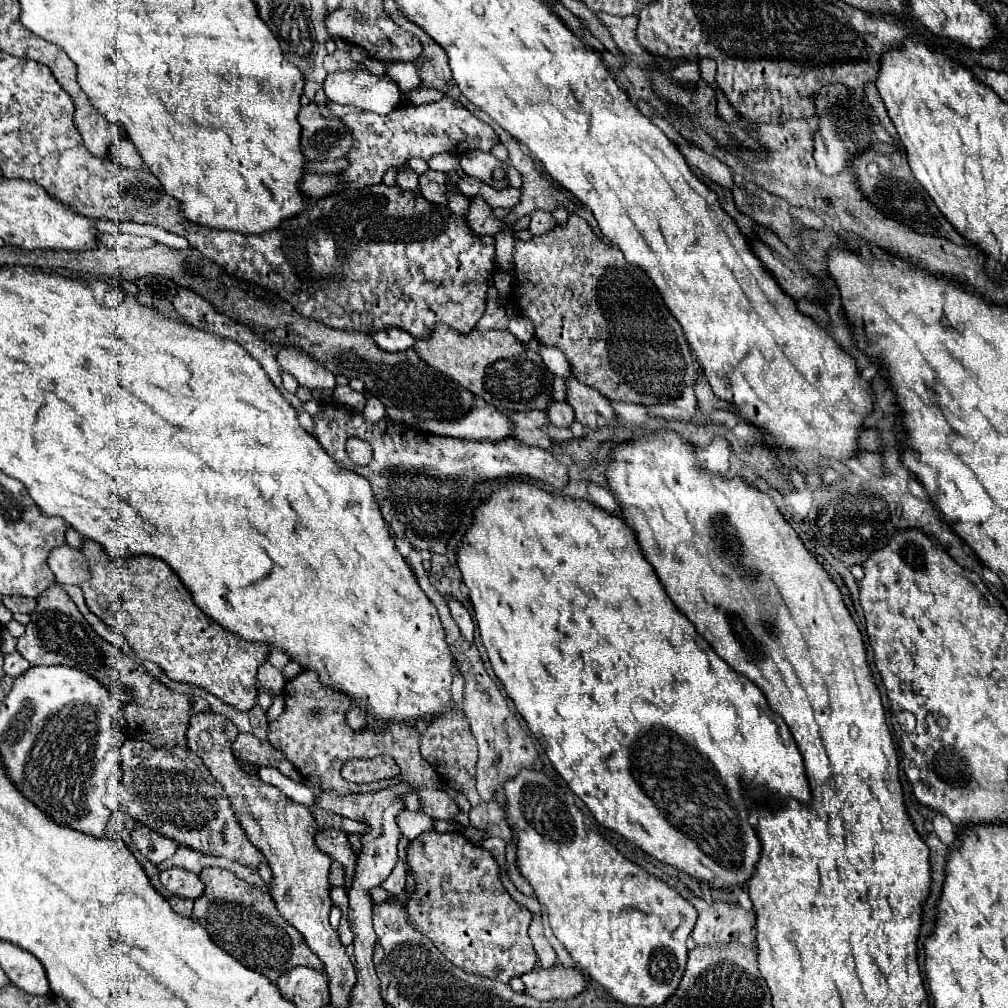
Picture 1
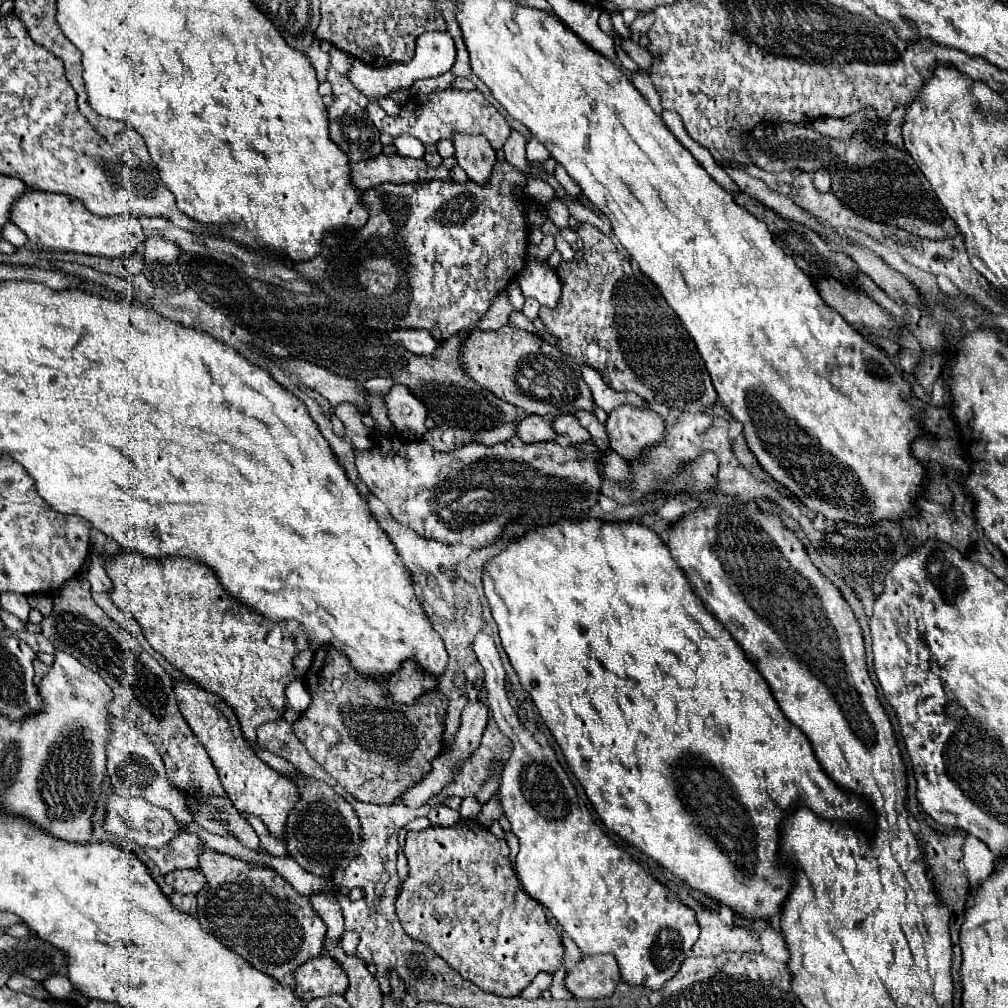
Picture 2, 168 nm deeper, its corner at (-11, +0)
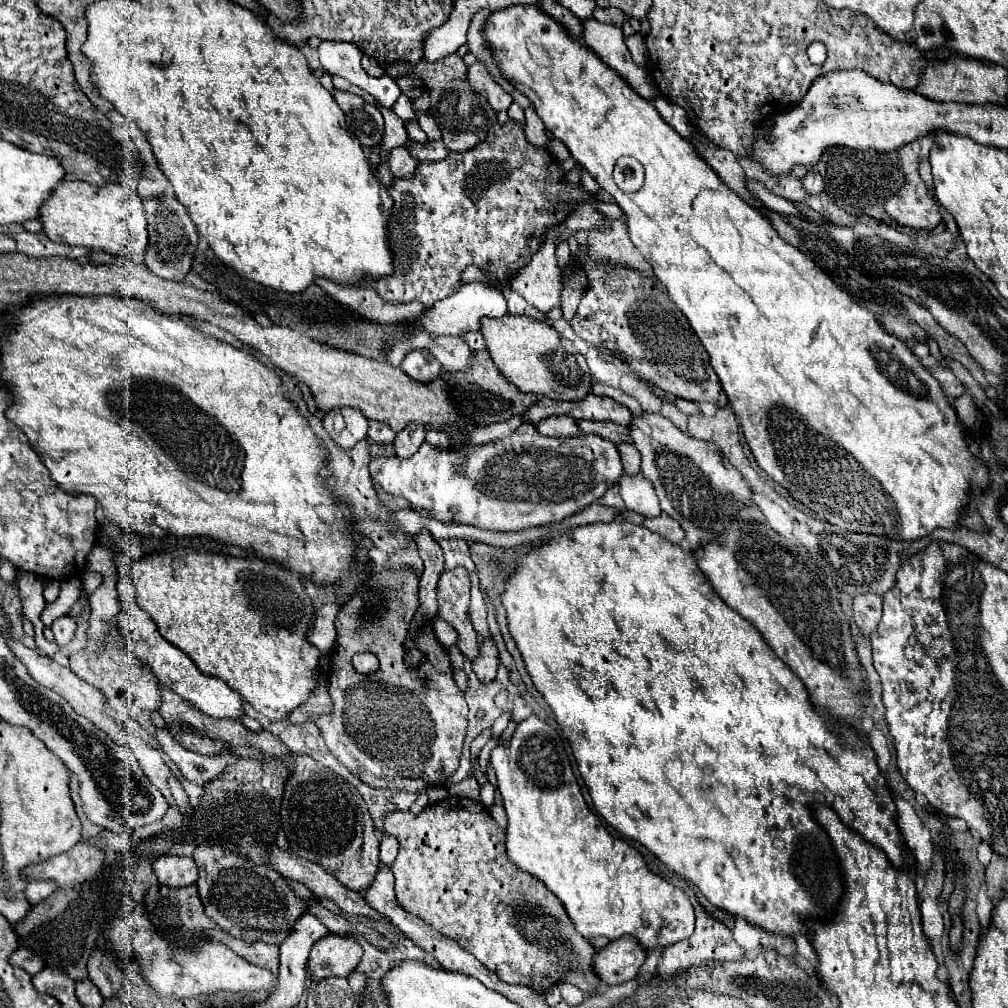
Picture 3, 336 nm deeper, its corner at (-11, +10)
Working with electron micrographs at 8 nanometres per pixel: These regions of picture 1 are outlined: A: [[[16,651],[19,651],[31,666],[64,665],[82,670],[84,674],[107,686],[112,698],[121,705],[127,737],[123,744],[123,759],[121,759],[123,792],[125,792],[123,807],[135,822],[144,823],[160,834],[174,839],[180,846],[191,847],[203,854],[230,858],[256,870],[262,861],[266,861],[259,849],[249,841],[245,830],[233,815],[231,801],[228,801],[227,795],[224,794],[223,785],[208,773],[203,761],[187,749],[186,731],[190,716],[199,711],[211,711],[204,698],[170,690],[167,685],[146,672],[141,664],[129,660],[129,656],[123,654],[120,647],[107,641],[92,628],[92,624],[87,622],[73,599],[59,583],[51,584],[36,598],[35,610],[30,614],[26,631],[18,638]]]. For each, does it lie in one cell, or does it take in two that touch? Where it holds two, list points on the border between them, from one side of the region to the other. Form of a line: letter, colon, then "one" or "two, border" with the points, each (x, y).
A: two, border (127, 738), (143, 740), (154, 746), (179, 746), (186, 748)

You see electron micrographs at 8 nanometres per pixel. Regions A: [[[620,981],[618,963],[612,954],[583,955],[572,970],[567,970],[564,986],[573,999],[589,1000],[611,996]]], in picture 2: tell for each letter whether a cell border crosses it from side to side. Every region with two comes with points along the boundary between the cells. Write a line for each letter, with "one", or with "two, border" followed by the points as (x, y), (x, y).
A: one

